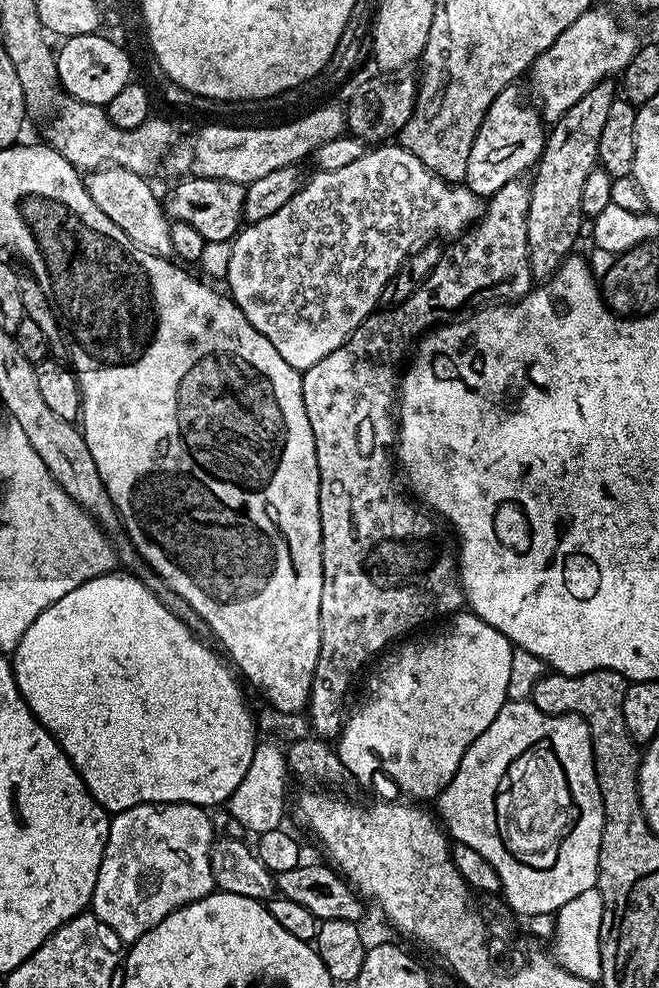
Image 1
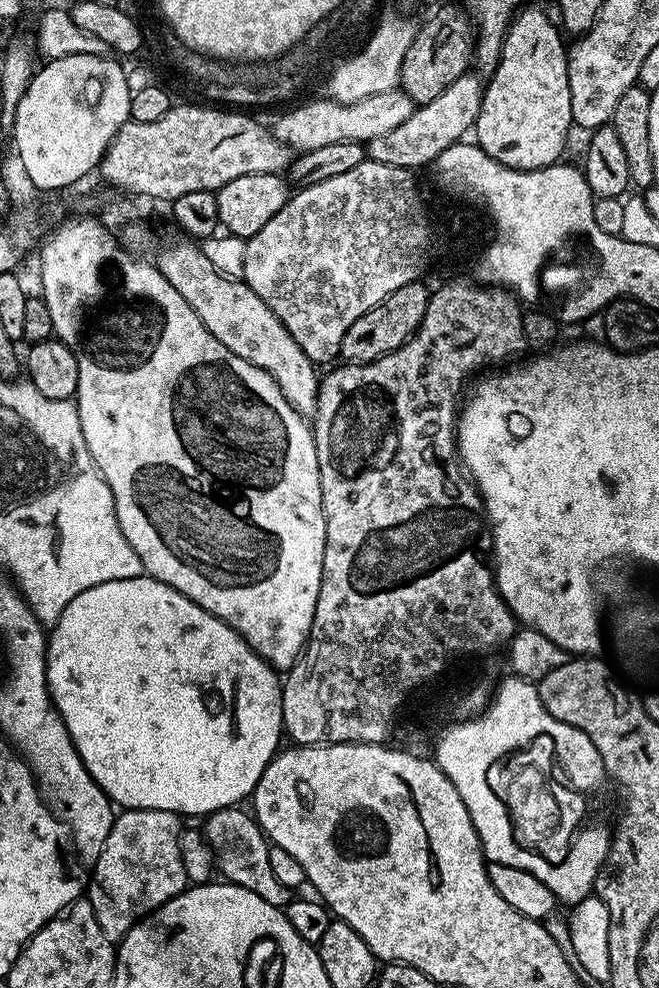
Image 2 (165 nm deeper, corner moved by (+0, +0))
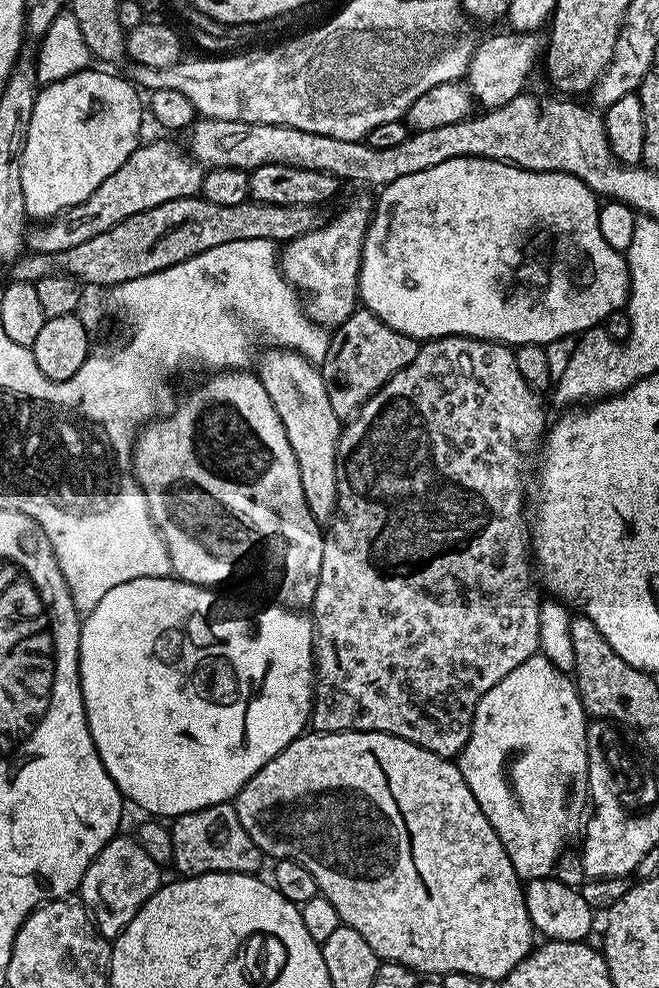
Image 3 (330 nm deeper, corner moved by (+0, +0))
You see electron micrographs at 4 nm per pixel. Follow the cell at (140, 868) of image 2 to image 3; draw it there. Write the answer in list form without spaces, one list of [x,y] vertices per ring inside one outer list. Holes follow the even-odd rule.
[[[124,835],[113,836],[112,841],[92,859],[78,889],[79,899],[83,900],[85,908],[88,909],[96,925],[96,931],[109,942],[115,941],[120,931],[132,921],[134,914],[138,914],[138,910],[158,891],[162,883],[161,865],[156,864],[154,858],[146,854],[146,850],[142,850],[142,846],[135,838]]]

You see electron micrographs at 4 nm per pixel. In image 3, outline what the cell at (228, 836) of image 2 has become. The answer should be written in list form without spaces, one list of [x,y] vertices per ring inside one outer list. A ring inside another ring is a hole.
[[[235,803],[215,804],[197,812],[187,812],[171,821],[172,863],[181,877],[201,876],[211,872],[241,872],[256,874],[266,863],[266,857],[260,847],[242,830],[238,822]]]

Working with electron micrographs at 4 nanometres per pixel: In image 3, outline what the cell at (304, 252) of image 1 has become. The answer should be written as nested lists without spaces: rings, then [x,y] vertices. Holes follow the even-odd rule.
[[[352,200],[333,220],[325,219],[319,228],[310,230],[302,234],[302,238],[294,238],[283,245],[278,252],[278,263],[280,273],[288,279],[289,284],[296,289],[302,297],[305,312],[308,317],[323,326],[332,330],[344,324],[350,314],[358,308],[358,274],[360,273],[360,263],[362,262],[362,246],[366,238],[368,221],[372,218],[373,205],[364,200]]]

